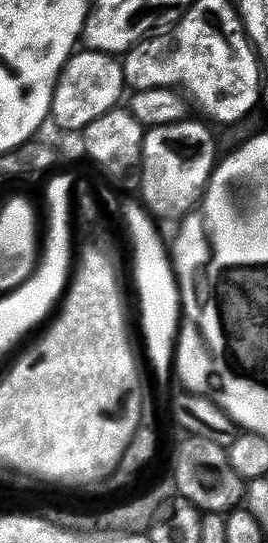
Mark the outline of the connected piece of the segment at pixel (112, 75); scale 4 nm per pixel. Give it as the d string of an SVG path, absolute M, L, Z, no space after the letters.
M88 49L78 50L70 58L53 89L51 119L60 130L80 131L120 104L117 102L125 91L125 71L117 62L112 55Z

